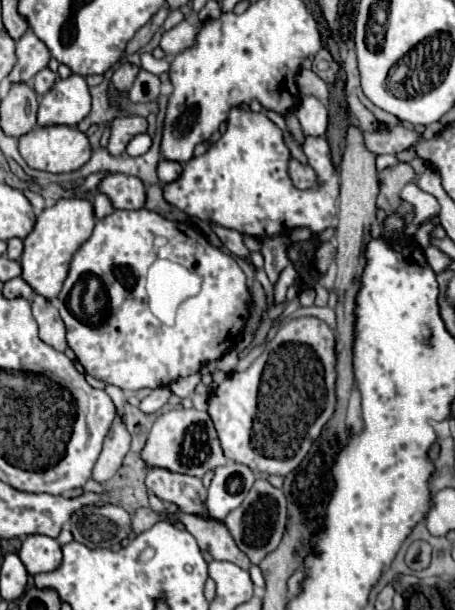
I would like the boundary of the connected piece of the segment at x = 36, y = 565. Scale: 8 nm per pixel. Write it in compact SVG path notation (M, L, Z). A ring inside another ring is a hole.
M28 535L18 555L30 575L50 573L62 563L60 545L48 535Z

